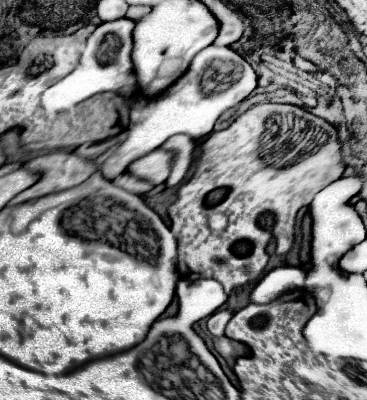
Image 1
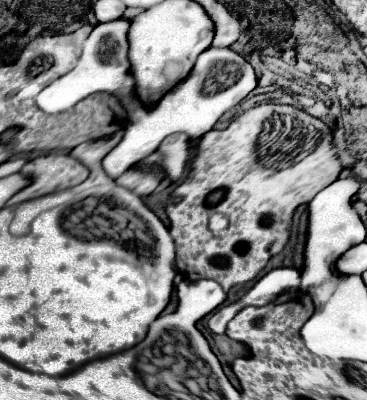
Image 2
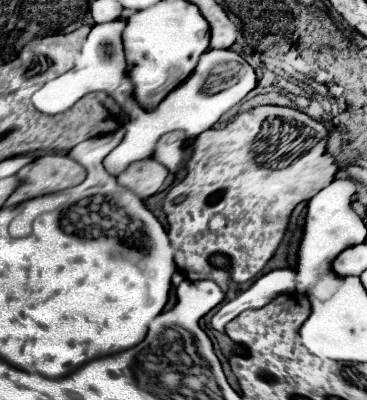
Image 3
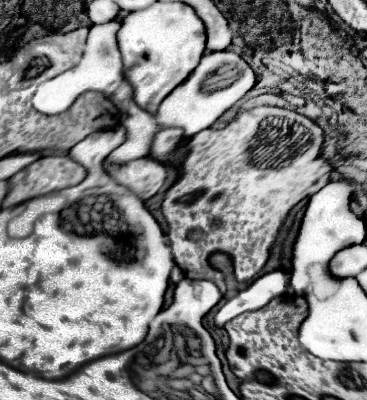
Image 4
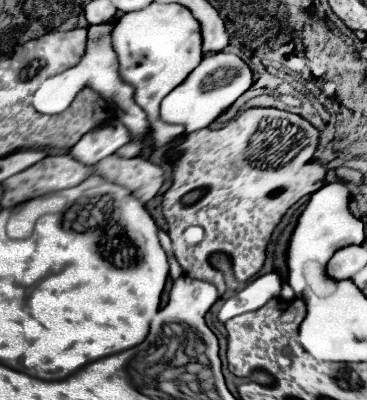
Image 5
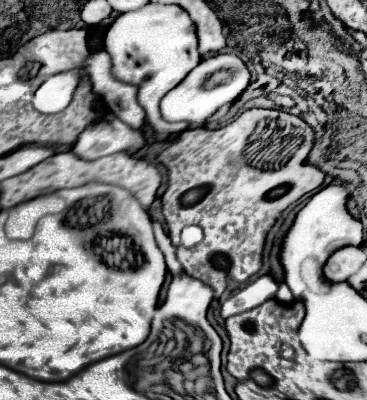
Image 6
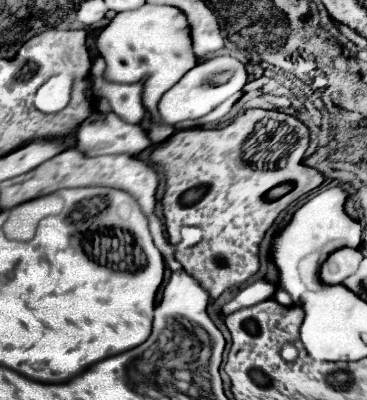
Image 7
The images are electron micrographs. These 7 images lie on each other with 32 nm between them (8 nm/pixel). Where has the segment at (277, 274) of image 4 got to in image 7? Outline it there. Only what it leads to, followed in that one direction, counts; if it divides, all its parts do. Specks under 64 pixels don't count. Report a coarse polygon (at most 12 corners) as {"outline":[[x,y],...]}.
{"outline":[[266,280],[246,286],[222,308],[230,314],[238,308],[268,300],[276,286]]}

